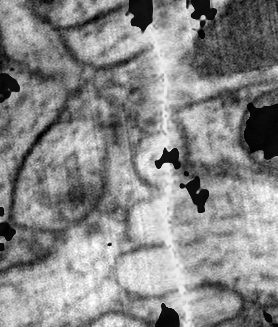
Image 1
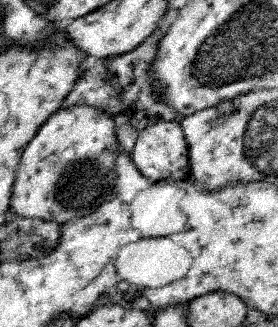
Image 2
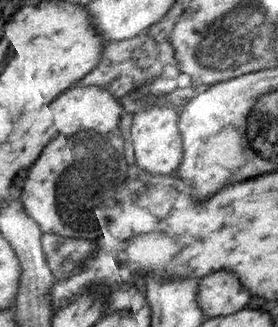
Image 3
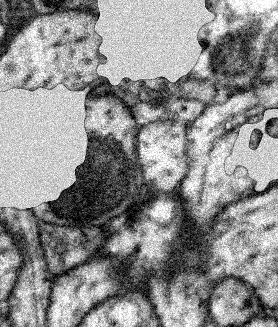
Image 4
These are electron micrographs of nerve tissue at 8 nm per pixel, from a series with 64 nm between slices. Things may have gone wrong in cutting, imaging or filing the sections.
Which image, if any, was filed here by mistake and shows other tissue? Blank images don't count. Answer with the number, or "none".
none

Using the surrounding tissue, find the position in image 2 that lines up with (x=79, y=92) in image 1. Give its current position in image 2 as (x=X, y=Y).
(x=78, y=83)

